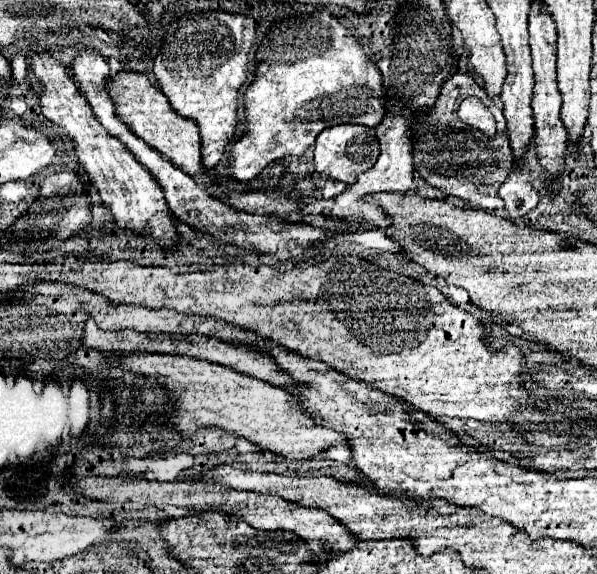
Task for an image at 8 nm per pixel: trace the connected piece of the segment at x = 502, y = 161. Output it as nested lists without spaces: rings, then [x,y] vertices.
[[[453,74],[449,80],[445,80],[435,106],[415,116],[411,126],[413,164],[419,176],[429,186],[441,190],[447,196],[461,198],[465,206],[481,208],[481,210],[503,210],[505,202],[499,198],[497,190],[503,184],[503,180],[507,180],[511,168],[515,168],[515,158],[507,138],[507,128],[505,124],[497,124],[497,134],[493,138],[487,138],[483,132],[471,128],[469,124],[463,124],[457,118],[455,114],[457,106],[449,98],[449,88],[459,88],[453,90],[451,96],[487,96],[487,92],[479,84],[475,86],[471,84],[475,82],[467,74]]]

